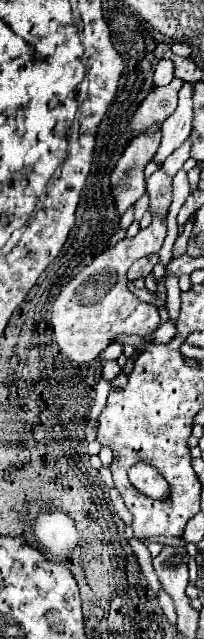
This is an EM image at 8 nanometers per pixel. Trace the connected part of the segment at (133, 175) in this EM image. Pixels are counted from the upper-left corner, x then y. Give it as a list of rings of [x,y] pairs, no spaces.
[[[152,127],[146,135],[132,139],[122,151],[110,173],[110,187],[118,215],[124,215],[124,211],[144,195],[144,167],[152,159],[152,153],[156,153],[158,143],[160,129]]]

